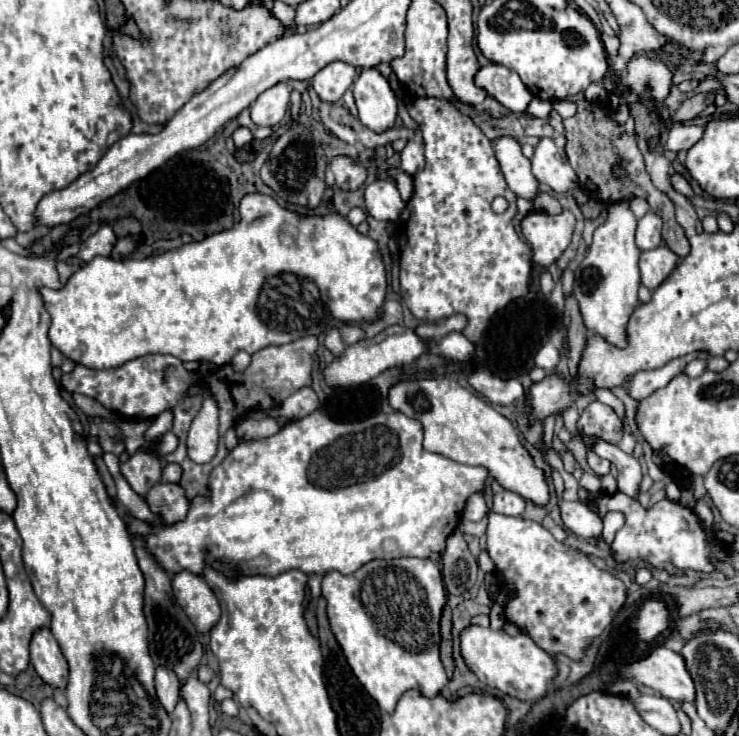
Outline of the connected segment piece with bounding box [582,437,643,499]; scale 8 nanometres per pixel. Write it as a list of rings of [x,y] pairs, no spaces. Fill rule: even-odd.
[[[582,437],[582,442],[585,445],[591,445],[592,450],[599,457],[609,459],[619,469],[619,479],[617,479],[619,481],[619,491],[633,497],[633,499],[637,499],[639,491],[641,491],[641,479],[643,479],[639,461],[633,455],[623,453],[617,445],[605,443],[597,437]]]

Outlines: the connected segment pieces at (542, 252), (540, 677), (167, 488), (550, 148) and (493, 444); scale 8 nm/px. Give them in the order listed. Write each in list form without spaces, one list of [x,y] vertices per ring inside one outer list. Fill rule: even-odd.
[[[563,209],[559,215],[531,211],[521,221],[521,231],[533,249],[533,261],[549,267],[569,247],[575,229],[575,217]]]
[[[469,625],[461,631],[461,657],[465,665],[477,675],[477,679],[503,693],[519,697],[523,701],[541,699],[555,677],[555,659],[547,655],[527,633],[509,635],[503,629],[493,631],[481,625]]]
[[[157,483],[145,497],[151,511],[163,525],[175,525],[185,519],[189,511],[189,501],[183,495],[183,489],[175,483]]]
[[[541,139],[531,159],[533,175],[539,183],[551,187],[555,193],[573,193],[577,175],[567,161],[567,155],[551,139]]]
[[[447,377],[399,381],[389,387],[389,405],[391,409],[413,417],[423,425],[425,451],[441,453],[467,465],[483,465],[505,489],[515,491],[537,505],[545,505],[549,501],[549,487],[543,471],[533,465],[533,457],[519,443],[515,425],[457,381]]]

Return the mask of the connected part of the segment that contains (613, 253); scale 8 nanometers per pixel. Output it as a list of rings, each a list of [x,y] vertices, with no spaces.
[[[621,199],[619,203],[611,203],[607,207],[607,219],[593,233],[593,243],[575,271],[575,287],[573,295],[579,301],[585,325],[589,335],[599,333],[609,343],[617,347],[625,347],[625,325],[629,315],[633,313],[639,289],[639,255],[641,249],[635,245],[635,229],[637,217],[629,207],[629,199]]]

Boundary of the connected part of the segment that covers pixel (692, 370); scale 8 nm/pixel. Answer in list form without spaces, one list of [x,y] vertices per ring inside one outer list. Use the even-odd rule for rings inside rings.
[[[693,359],[693,361],[687,365],[685,373],[687,373],[689,377],[699,377],[705,369],[707,369],[707,359]]]

